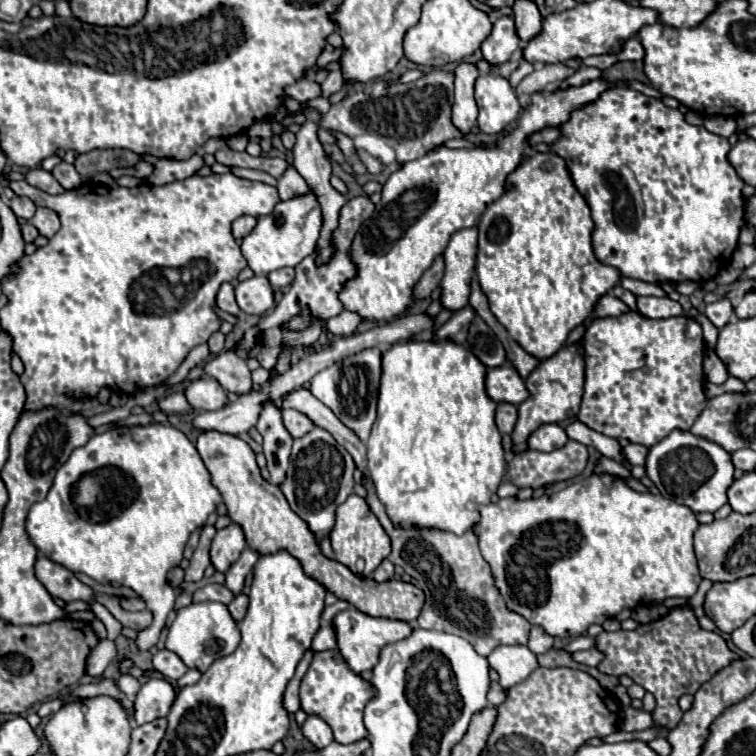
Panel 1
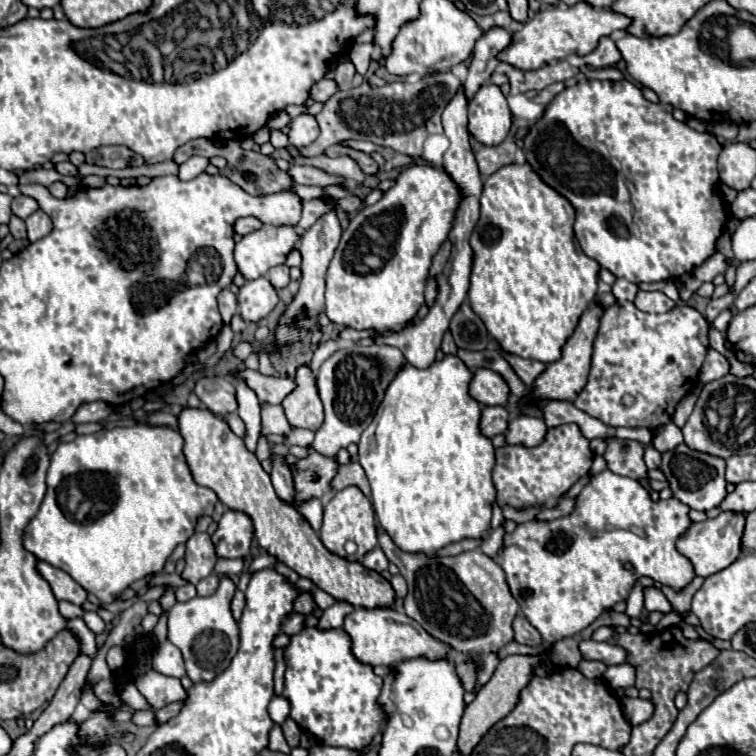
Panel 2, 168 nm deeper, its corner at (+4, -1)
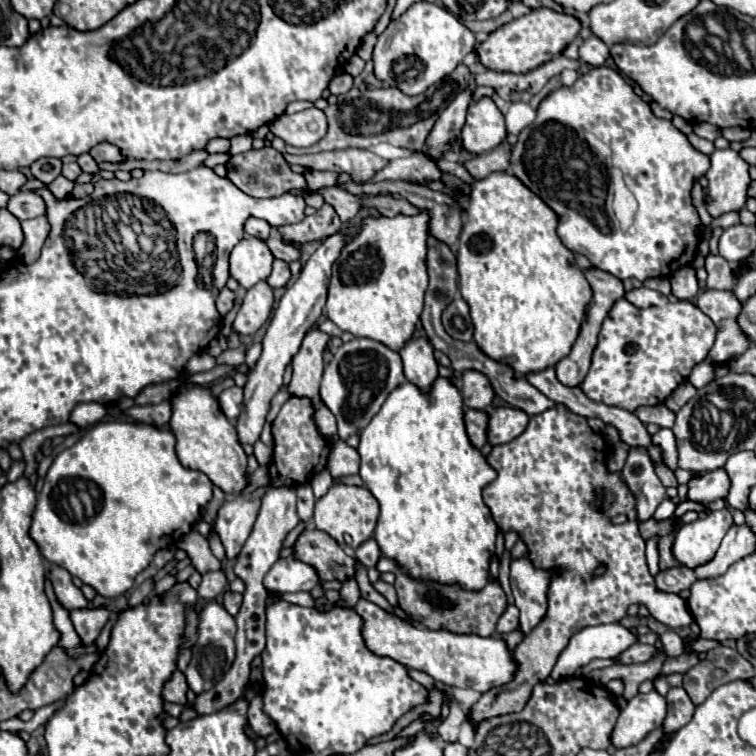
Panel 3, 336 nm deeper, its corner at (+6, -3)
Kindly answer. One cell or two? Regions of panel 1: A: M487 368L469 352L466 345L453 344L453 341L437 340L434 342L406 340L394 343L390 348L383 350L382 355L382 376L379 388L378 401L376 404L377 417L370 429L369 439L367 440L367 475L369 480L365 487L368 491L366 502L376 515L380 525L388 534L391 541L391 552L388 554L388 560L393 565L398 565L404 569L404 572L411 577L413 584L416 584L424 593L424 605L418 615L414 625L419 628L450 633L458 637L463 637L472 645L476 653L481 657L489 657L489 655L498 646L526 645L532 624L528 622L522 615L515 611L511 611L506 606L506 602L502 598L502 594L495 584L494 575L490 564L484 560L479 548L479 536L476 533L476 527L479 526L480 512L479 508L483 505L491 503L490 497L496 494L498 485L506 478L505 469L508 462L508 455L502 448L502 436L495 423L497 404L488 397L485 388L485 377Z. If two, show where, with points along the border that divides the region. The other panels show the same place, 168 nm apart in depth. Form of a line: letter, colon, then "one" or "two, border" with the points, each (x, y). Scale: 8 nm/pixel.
A: two, border (370, 479), (376, 498), (396, 527), (436, 528), (455, 534), (475, 529)

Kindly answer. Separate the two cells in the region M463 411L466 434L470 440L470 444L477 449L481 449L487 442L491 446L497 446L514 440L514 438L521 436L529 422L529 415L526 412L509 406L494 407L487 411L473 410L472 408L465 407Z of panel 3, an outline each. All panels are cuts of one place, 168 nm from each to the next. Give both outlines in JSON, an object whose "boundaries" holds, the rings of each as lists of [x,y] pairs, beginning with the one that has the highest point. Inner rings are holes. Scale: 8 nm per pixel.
{"boundaries":[[[[498,407],[487,410],[487,442],[491,446],[506,444],[521,436],[529,422],[529,415],[519,408]]],[[[467,407],[463,411],[466,434],[470,444],[474,448],[481,449],[487,443],[487,426],[489,423],[487,411],[473,410]]]]}

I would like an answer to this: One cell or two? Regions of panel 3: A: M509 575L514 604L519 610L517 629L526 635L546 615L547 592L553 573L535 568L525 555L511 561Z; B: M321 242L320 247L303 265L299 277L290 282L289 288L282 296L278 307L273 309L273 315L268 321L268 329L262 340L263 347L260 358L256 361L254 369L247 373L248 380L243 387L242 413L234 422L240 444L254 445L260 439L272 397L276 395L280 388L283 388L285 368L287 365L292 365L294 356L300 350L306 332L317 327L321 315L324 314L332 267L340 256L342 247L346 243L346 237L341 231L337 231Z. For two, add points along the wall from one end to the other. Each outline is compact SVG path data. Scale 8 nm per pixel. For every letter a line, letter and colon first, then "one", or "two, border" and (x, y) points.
A: one
B: one

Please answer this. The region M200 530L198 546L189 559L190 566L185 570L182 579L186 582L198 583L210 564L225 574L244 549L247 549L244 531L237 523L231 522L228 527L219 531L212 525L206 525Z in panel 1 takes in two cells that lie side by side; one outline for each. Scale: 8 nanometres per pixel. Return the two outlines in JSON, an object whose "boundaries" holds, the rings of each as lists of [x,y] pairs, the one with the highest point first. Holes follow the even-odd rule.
{"boundaries":[[[[231,522],[228,527],[220,529],[211,541],[211,565],[223,574],[234,564],[240,554],[247,549],[244,531],[240,525]]],[[[206,525],[201,528],[199,543],[196,550],[189,559],[189,567],[185,570],[185,576],[182,580],[198,583],[203,577],[207,567],[211,564],[210,549],[211,541],[217,530],[212,525]]]]}

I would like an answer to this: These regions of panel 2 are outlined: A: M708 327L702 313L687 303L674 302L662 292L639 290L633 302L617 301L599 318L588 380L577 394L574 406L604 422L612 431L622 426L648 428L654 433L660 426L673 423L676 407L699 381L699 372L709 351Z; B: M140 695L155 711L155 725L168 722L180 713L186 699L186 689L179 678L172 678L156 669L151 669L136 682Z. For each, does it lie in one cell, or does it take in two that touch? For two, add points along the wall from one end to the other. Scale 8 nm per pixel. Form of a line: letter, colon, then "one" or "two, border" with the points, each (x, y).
A: two, border (632, 303), (648, 313), (667, 311), (677, 303)
B: two, border (182, 701), (168, 703), (155, 711)

